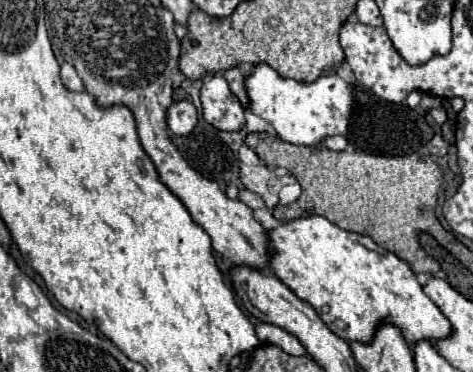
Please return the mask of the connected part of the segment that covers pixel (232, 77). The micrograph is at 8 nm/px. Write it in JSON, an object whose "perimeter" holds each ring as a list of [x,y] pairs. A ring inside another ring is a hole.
{"perimeter":[[[230,68],[224,72],[224,78],[230,84],[230,90],[236,94],[236,98],[242,102],[242,106],[248,106],[248,98],[246,98],[246,90],[244,90],[244,72],[240,68]]]}

